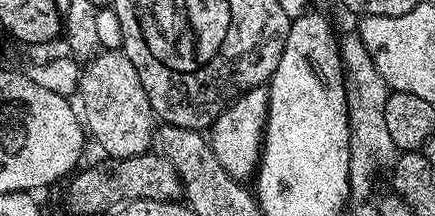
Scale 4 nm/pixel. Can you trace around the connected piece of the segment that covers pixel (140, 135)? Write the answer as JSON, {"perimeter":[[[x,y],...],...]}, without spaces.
{"perimeter":[[[100,51],[82,68],[79,76],[78,98],[81,99],[81,117],[88,134],[93,135],[108,158],[129,158],[146,152],[153,143],[155,135],[155,116],[145,89],[141,87],[140,76],[127,56],[122,51],[106,53]]]}

